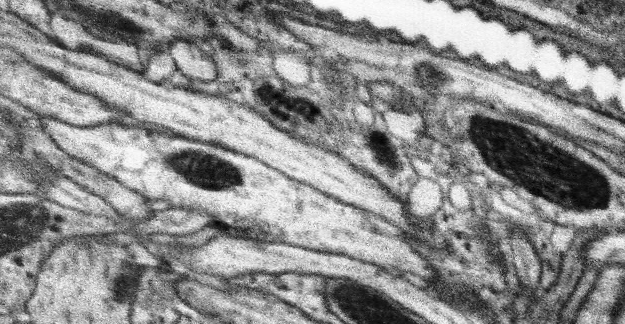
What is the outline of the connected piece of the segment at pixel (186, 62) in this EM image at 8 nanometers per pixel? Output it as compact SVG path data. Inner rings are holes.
M175 40L171 42L167 52L173 57L177 70L191 80L208 82L219 77L219 69L216 67L215 61L188 40Z

